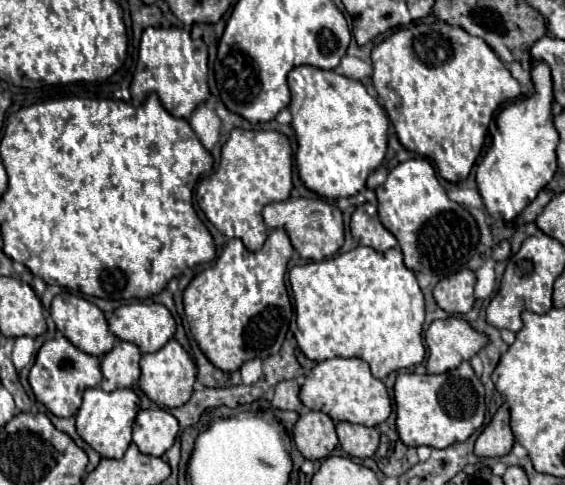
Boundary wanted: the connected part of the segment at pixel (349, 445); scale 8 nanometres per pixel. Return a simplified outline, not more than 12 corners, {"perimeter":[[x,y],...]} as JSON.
{"perimeter":[[338,423],[342,449],[372,457],[380,437],[374,427]]}

